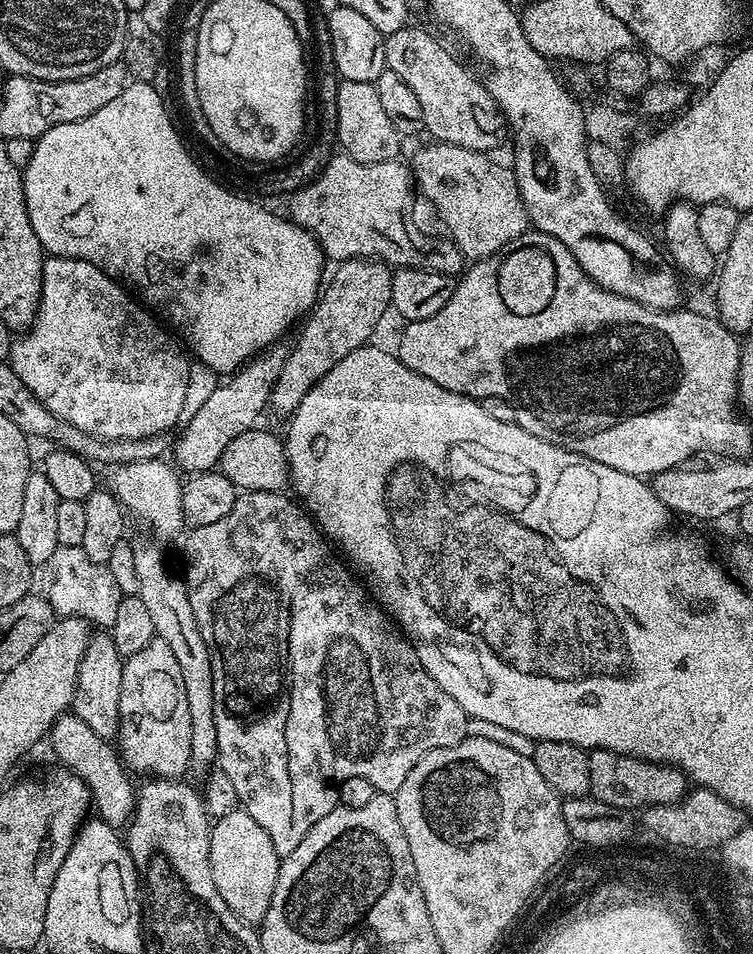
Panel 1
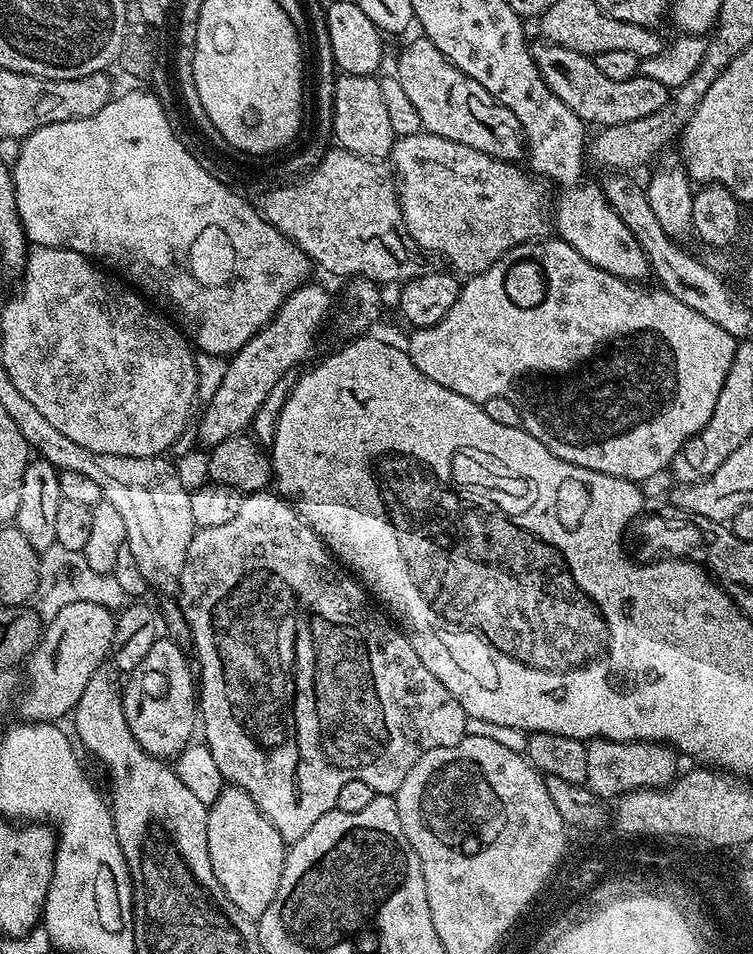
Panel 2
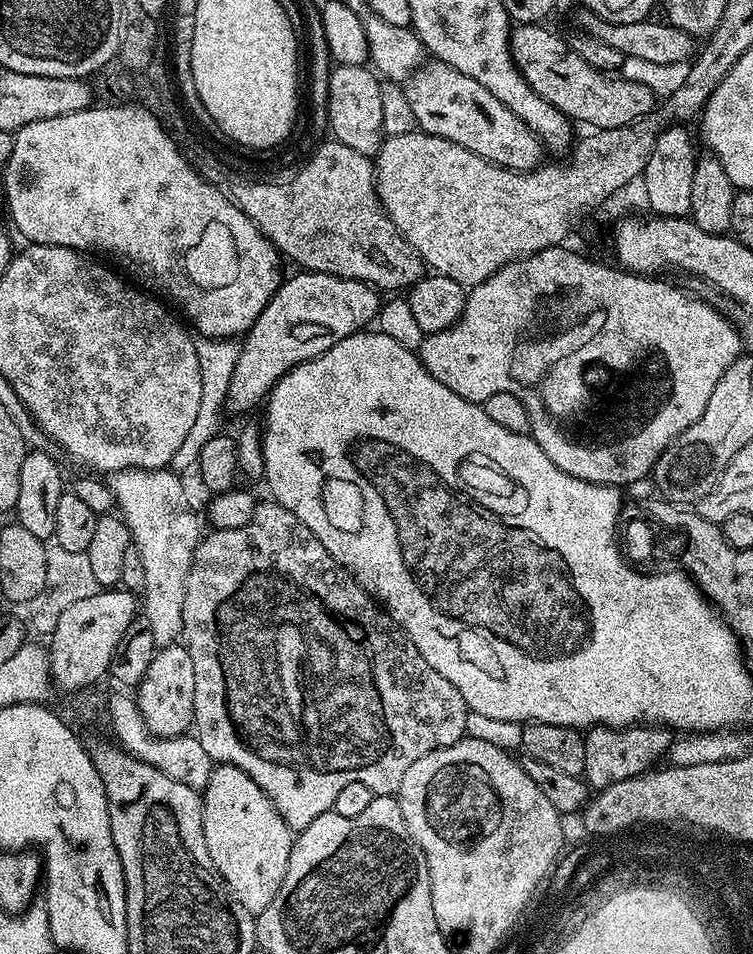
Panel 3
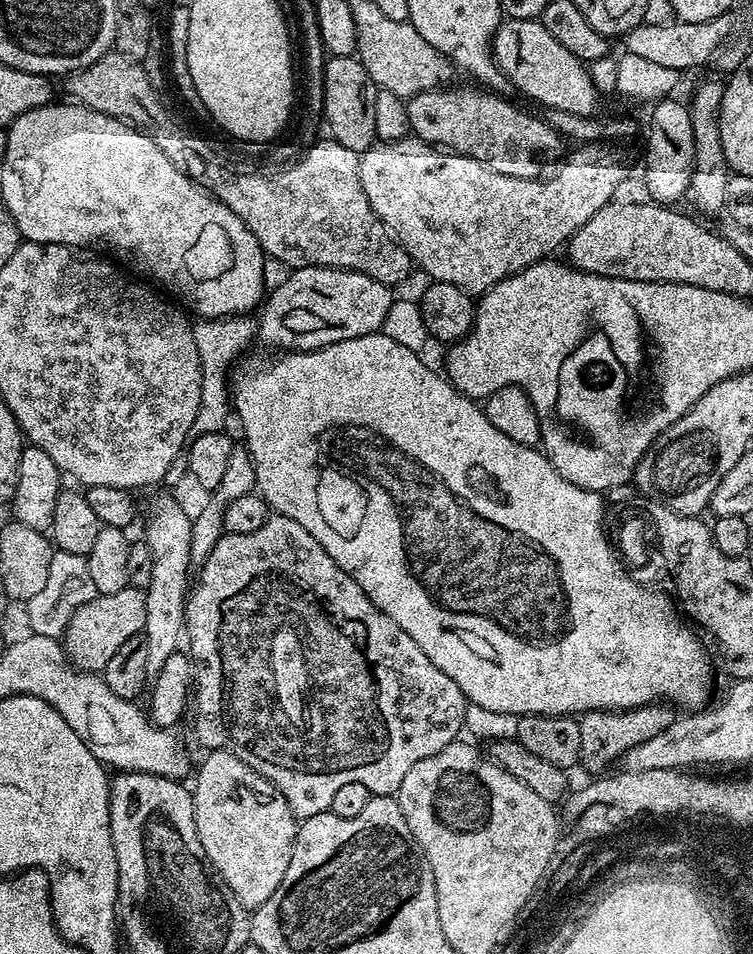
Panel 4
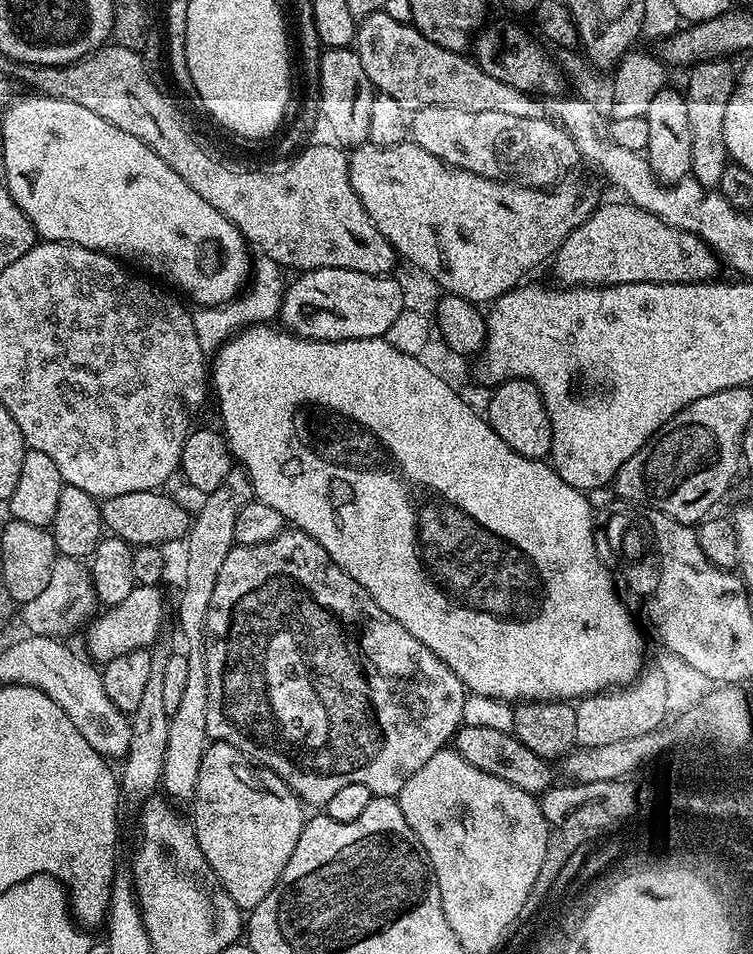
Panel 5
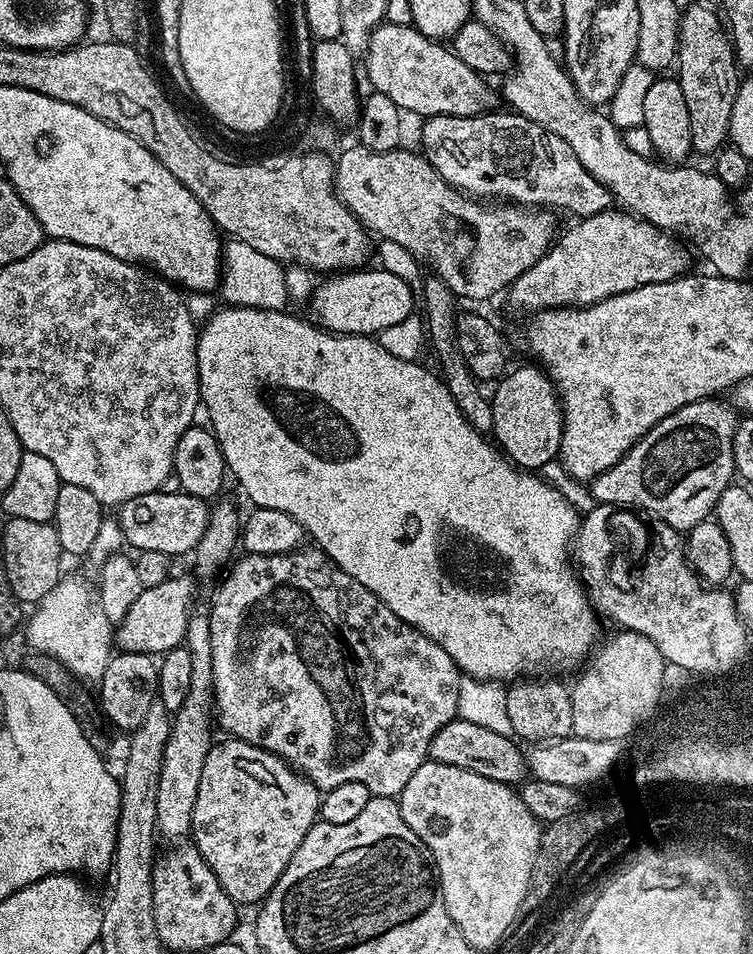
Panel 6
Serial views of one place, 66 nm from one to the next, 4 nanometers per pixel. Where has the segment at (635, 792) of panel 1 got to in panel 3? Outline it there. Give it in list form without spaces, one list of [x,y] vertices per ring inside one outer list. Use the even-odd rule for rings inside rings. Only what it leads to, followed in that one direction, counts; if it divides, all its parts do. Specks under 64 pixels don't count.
[[[593,726],[584,732],[586,766],[583,779],[592,790],[599,790],[611,784],[620,786],[626,778],[634,778],[643,772],[653,771],[667,757],[673,739],[673,733],[663,726],[631,728]]]

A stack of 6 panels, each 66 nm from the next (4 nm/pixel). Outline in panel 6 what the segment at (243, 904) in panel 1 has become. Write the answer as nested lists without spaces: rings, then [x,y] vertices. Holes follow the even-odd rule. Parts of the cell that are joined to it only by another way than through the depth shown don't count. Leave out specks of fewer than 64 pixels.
[[[224,738],[221,744],[220,741],[213,743],[212,749],[206,754],[206,763],[202,765],[202,782],[198,782],[198,798],[194,798],[191,843],[200,851],[202,858],[206,858],[210,870],[214,870],[214,878],[218,878],[222,890],[226,890],[226,894],[233,902],[240,906],[243,904],[259,905],[268,895],[270,889],[278,882],[278,878],[282,878],[282,870],[286,870],[290,858],[294,858],[294,850],[298,850],[298,846],[302,846],[302,838],[306,838],[306,834],[312,829],[312,825],[317,823],[320,814],[321,795],[321,789],[305,780],[295,768],[291,768],[287,762],[277,758],[274,753],[266,751],[265,748],[254,746],[245,740]]]

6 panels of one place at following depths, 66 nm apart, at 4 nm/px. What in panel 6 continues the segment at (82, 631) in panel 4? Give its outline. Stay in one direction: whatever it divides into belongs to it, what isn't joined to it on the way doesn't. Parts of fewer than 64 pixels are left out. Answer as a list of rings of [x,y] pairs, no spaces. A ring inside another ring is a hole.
[[[173,574],[162,586],[144,588],[138,594],[137,601],[130,608],[121,624],[115,625],[114,644],[119,651],[137,652],[156,658],[172,648],[181,647],[188,629],[188,621],[192,619],[194,605],[192,595],[196,588],[188,576]]]

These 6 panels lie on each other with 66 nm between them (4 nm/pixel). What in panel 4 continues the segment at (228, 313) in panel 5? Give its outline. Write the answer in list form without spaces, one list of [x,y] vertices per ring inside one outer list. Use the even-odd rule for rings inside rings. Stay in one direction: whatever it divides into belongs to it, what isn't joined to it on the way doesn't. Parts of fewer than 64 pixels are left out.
[[[255,315],[224,316],[221,320],[197,319],[192,324],[194,347],[198,350],[198,362],[202,366],[202,398],[200,413],[206,418],[216,418],[224,426],[230,420],[230,377],[232,363],[251,346],[260,334],[260,321]]]

